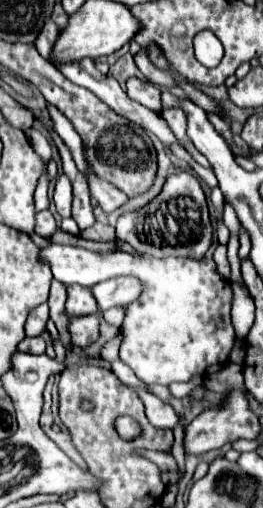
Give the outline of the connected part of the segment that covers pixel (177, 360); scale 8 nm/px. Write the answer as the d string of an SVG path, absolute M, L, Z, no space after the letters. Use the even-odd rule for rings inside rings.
M56 245L42 249L42 259L50 263L52 275L64 285L92 288L112 277L132 275L144 285L144 293L132 305L126 305L126 317L120 325L120 359L148 385L170 385L172 381L190 381L202 377L202 385L188 393L190 401L204 399L204 381L222 371L236 341L232 325L232 285L218 273L214 259L190 257L152 257L126 251L94 253L74 245Z

